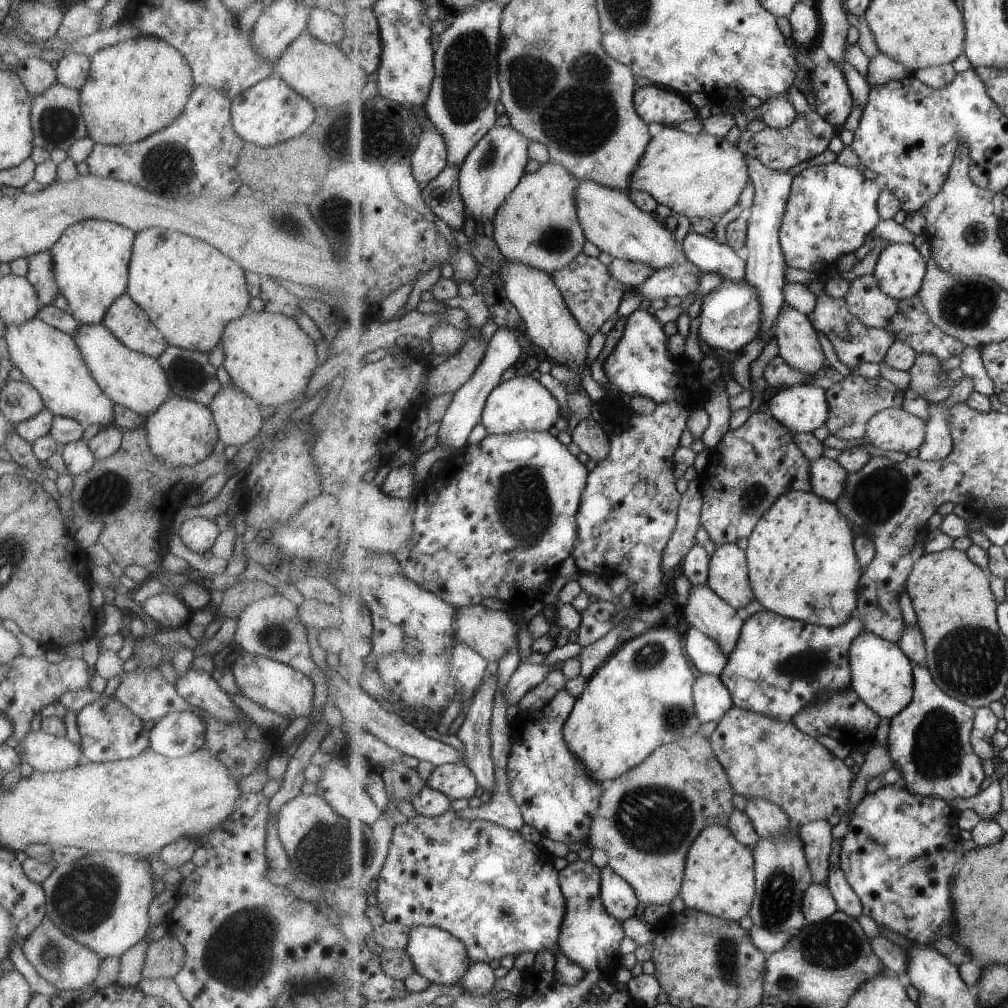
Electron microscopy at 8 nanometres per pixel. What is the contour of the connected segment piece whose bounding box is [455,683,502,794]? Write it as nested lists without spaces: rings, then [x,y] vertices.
[[[486,683],[475,693],[475,698],[466,713],[465,719],[455,733],[456,737],[464,745],[464,750],[467,754],[467,764],[471,767],[471,770],[474,771],[483,790],[488,790],[491,794],[493,794],[497,788],[502,787],[502,783],[496,780],[496,764],[492,754],[494,752],[494,742],[491,738],[492,716],[494,713],[494,700],[495,697],[497,697],[497,687],[497,683]]]

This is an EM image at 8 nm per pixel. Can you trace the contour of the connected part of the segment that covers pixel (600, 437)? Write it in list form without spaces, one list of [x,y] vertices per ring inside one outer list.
[[[592,417],[580,419],[579,426],[573,432],[573,440],[597,464],[603,462],[610,453],[608,433]]]

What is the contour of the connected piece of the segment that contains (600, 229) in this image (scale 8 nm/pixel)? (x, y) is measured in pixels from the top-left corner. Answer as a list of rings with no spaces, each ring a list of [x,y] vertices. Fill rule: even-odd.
[[[579,179],[576,198],[578,199],[579,218],[586,232],[587,240],[599,250],[614,259],[627,259],[651,265],[656,271],[673,266],[679,261],[689,261],[684,245],[677,242],[674,232],[652,214],[647,214],[635,206],[629,192],[614,189],[595,179]]]

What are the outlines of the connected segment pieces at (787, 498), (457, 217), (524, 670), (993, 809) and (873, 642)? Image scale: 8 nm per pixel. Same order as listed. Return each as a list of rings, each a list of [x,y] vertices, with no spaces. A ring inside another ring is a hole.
[[[792,490],[784,494],[759,521],[746,548],[756,600],[768,611],[803,623],[829,628],[845,625],[857,613],[860,581],[865,572],[855,550],[855,541],[854,528],[837,503],[827,501],[815,491]]]
[[[448,164],[430,185],[422,189],[422,195],[441,224],[449,226],[452,232],[463,230],[467,216],[460,189],[459,165]]]
[[[540,663],[534,665],[524,664],[517,669],[504,689],[509,704],[518,703],[527,692],[531,692],[541,682],[545,682],[547,674],[553,670],[553,667],[553,665]]]
[[[991,779],[981,793],[976,794],[970,799],[956,799],[949,804],[951,804],[958,813],[967,809],[973,809],[977,811],[983,819],[992,819],[1003,810],[1001,800],[1003,800],[1001,784],[999,784],[999,780]]]
[[[861,633],[850,648],[852,686],[881,718],[892,719],[914,701],[914,662],[907,653],[878,634]]]

